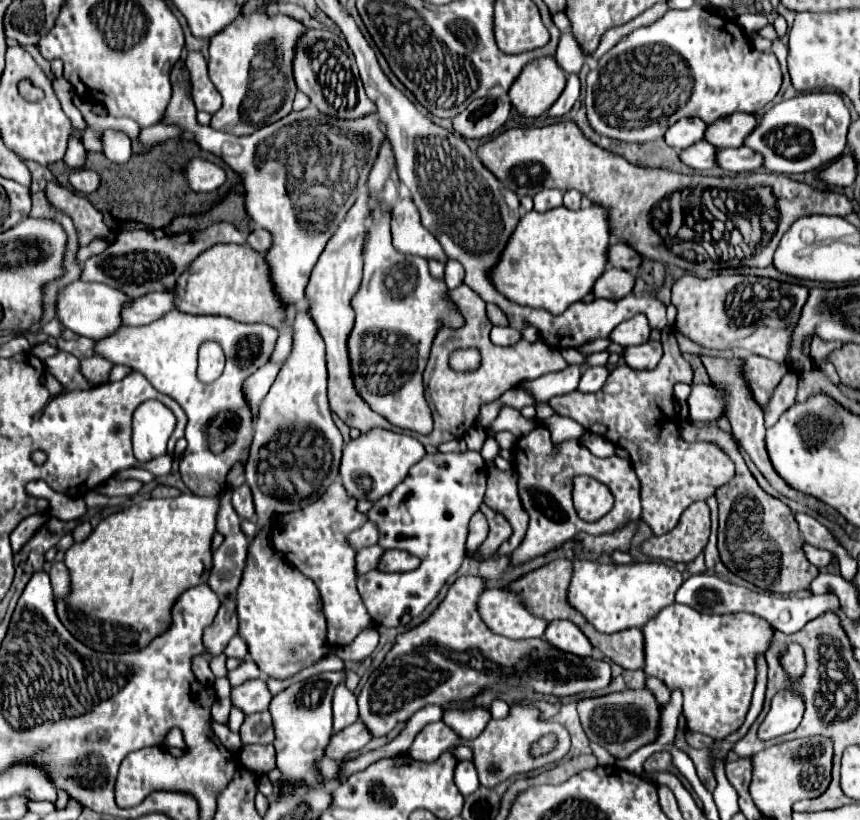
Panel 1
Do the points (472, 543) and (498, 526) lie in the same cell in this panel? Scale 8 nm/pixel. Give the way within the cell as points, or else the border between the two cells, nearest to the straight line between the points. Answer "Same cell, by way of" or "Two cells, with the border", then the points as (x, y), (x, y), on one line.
Two cells, with the border (476, 554), (480, 543), (485, 542), (489, 535), (489, 522), (487, 522), (487, 518), (485, 518), (485, 515), (480, 510)

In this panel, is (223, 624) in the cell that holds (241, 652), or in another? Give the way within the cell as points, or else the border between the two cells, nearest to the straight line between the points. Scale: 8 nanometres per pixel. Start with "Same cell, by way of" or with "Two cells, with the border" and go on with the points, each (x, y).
Two cells, with the border (222, 654), (223, 650), (227, 647), (227, 644), (231, 641), (231, 638), (234, 638), (236, 635), (238, 635)

